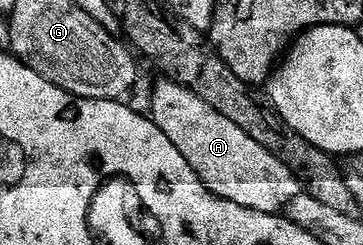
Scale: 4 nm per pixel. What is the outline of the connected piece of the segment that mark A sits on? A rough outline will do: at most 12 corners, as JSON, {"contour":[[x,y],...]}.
{"contour":[[164,77],[150,118],[208,190],[281,214],[295,173]]}

